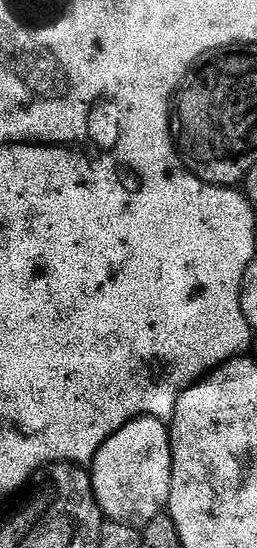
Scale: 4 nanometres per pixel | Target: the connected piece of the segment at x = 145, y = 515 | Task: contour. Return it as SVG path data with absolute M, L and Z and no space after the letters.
M136 416L121 430L117 430L97 450L89 465L91 485L104 517L107 520L125 520L128 522L151 522L155 515L166 509L171 493L171 433L168 425L152 416Z

